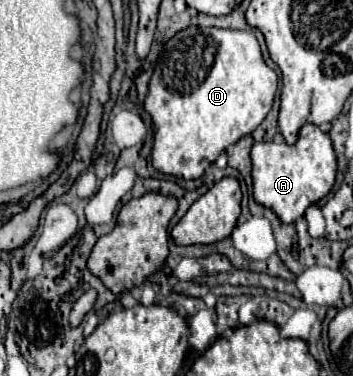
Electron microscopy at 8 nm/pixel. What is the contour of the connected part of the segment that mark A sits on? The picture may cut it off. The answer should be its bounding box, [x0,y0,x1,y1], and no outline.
[251,124,337,222]

